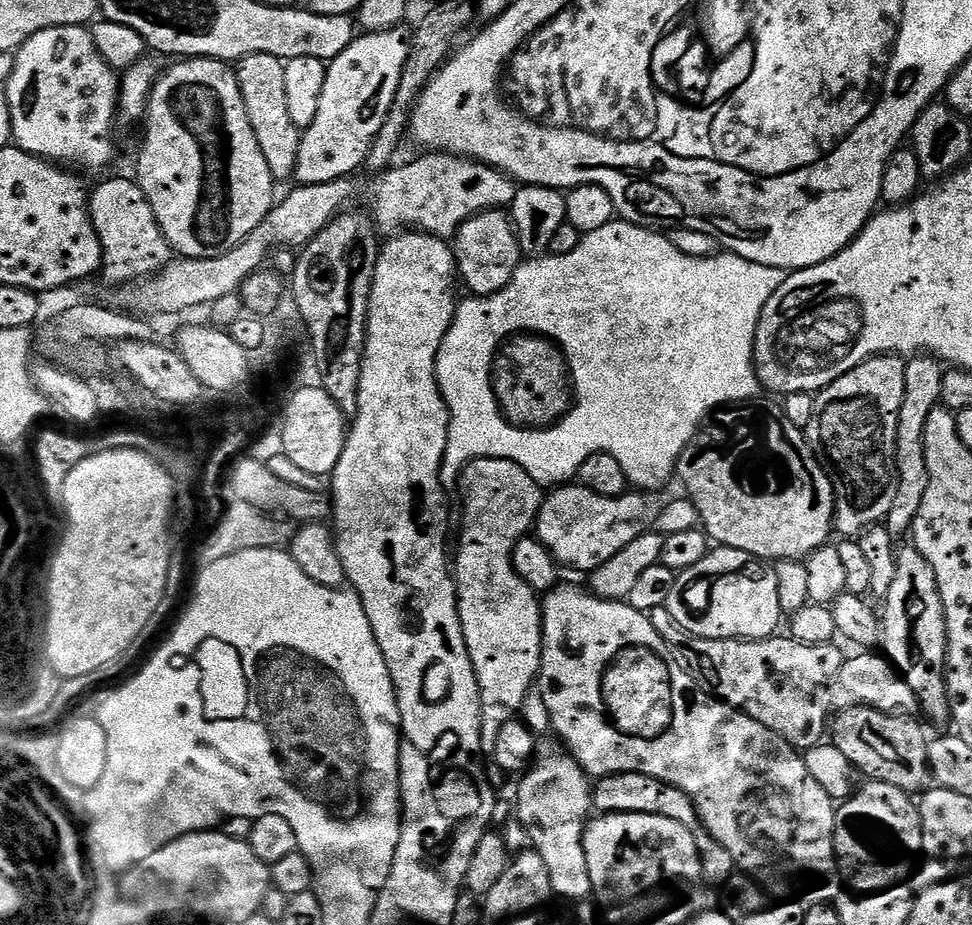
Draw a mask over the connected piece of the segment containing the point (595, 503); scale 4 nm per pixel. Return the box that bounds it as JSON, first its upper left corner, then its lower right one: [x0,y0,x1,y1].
[534,486,648,574]

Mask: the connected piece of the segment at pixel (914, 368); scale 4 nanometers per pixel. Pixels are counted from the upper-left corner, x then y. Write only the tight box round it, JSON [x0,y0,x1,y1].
[886,354,945,538]

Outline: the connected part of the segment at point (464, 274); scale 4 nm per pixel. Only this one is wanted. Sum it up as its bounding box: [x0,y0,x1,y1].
[454,211,522,296]

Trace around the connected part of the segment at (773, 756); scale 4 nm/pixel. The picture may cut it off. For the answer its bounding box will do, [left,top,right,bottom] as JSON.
[538,586,836,898]

